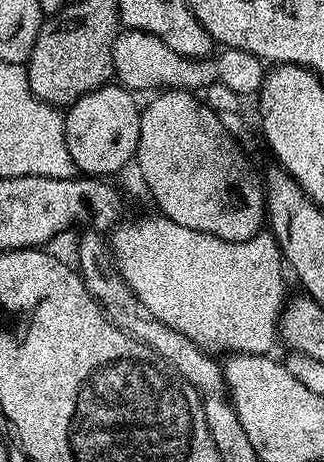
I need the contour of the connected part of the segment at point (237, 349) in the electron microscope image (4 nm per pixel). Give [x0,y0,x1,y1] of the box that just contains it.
[111,216,287,354]

